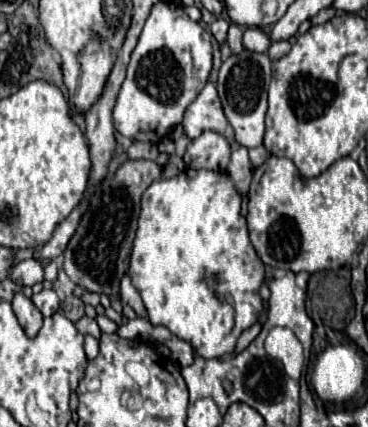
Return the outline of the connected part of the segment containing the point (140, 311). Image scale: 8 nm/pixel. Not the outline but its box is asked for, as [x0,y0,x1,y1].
[120,274,147,318]

